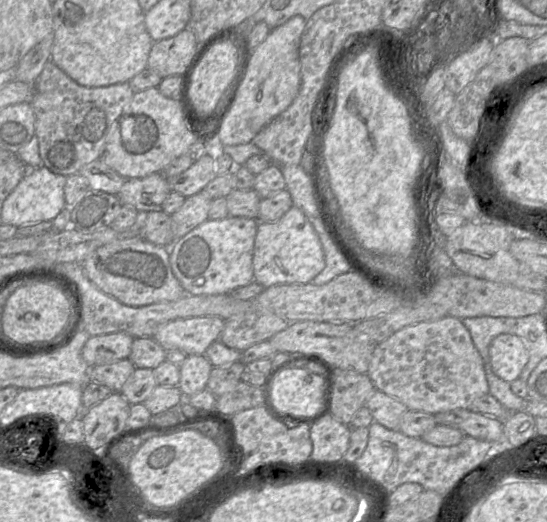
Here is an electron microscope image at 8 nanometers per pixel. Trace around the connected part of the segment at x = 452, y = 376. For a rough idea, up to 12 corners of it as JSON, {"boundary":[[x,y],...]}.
{"boundary":[[462,319],[402,328],[367,375],[408,410],[468,409],[489,393]]}

